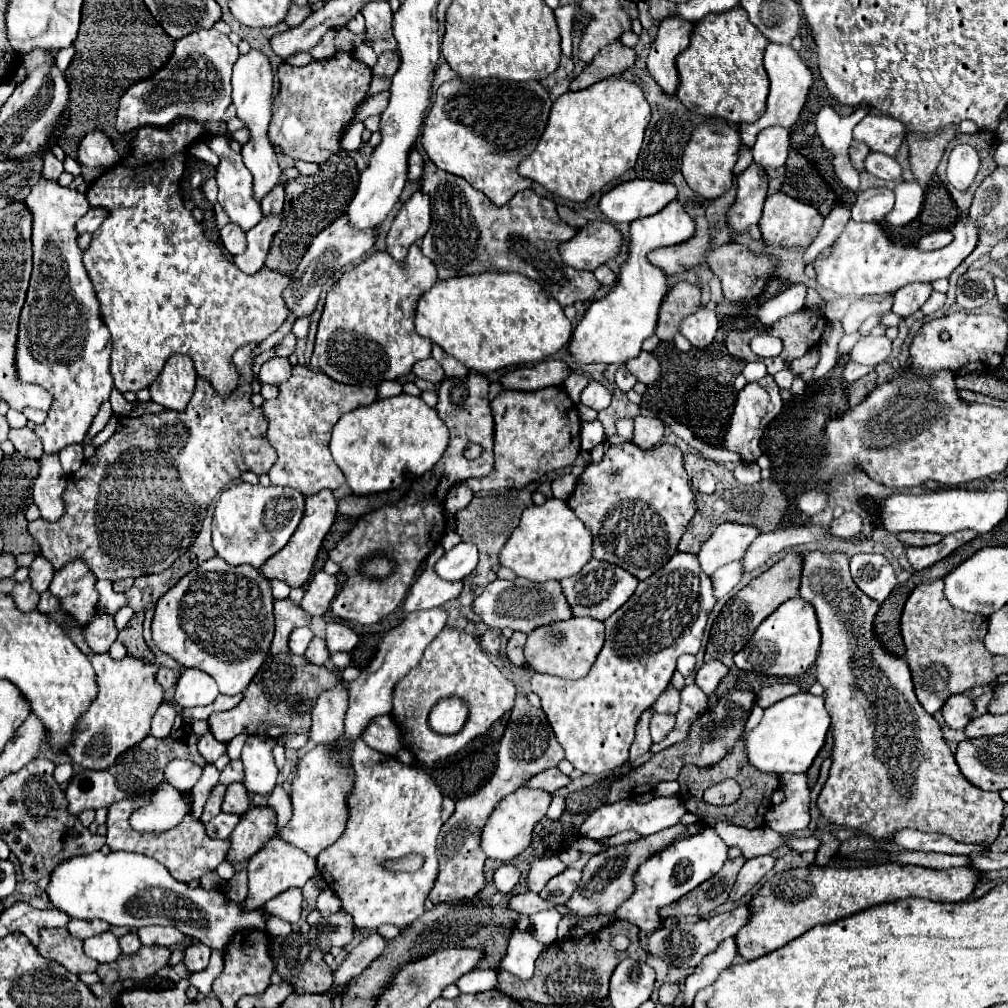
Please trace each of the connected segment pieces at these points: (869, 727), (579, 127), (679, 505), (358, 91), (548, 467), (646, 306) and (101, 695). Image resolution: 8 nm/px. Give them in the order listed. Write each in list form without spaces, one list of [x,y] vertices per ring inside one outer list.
[[[803,551],[801,559],[803,571],[799,595],[817,611],[823,641],[819,657],[815,661],[815,673],[817,681],[825,689],[825,707],[831,715],[835,737],[829,779],[817,797],[817,807],[825,815],[825,819],[829,819],[829,823],[866,833],[842,841],[835,859],[845,859],[862,851],[880,849],[881,845],[889,843],[895,831],[901,829],[945,833],[961,843],[991,845],[1001,829],[1005,801],[999,797],[997,791],[977,789],[959,771],[955,757],[943,739],[939,723],[921,707],[915,697],[909,665],[901,657],[893,657],[875,639],[873,619],[879,603],[857,589],[849,573],[849,557],[845,553]]]
[[[607,77],[583,91],[569,91],[553,103],[535,151],[519,163],[517,173],[557,197],[583,203],[637,163],[649,119],[651,109],[641,87],[623,77]]]
[[[629,441],[607,447],[599,463],[587,463],[567,503],[593,533],[593,559],[617,563],[641,581],[663,567],[663,563],[677,553],[679,539],[687,529],[691,517],[695,515],[695,493],[683,467],[683,455],[679,447],[669,443],[657,445],[647,451]]]
[[[337,51],[331,59],[315,59],[305,67],[293,67],[293,65],[279,65],[279,93],[273,101],[273,119],[269,125],[269,141],[283,149],[293,159],[301,161],[315,161],[315,163],[325,163],[331,155],[341,151],[341,133],[345,131],[345,125],[351,123],[355,117],[355,111],[363,103],[369,85],[371,85],[373,71],[355,59],[353,51]]]
[[[557,385],[537,391],[503,389],[491,401],[491,409],[495,419],[495,465],[489,475],[467,481],[475,493],[503,487],[523,489],[545,473],[573,465],[577,459],[581,451],[581,419],[577,405],[569,399],[565,387]]]
[[[673,201],[669,203],[663,211],[659,211],[657,215],[649,215],[645,219],[637,219],[631,221],[629,225],[629,239],[627,239],[627,259],[625,263],[621,263],[619,271],[617,271],[617,281],[615,287],[599,301],[593,301],[589,305],[589,309],[585,311],[583,319],[577,323],[575,331],[573,331],[573,339],[571,339],[571,355],[579,361],[579,363],[625,363],[633,357],[637,357],[641,353],[641,343],[645,337],[651,337],[655,333],[657,327],[657,317],[659,317],[659,309],[663,303],[663,297],[669,291],[669,283],[667,283],[667,275],[663,269],[659,269],[657,265],[649,263],[647,255],[653,249],[659,247],[673,247],[673,245],[683,245],[685,241],[689,241],[695,233],[695,223],[689,217],[689,213],[683,209],[681,203]]]
[[[109,653],[93,655],[91,659],[97,677],[97,697],[93,705],[77,721],[77,733],[73,733],[73,745],[69,745],[69,757],[83,769],[107,769],[115,759],[143,741],[149,735],[149,725],[157,709],[163,705],[163,689],[155,681],[159,665],[149,665],[133,657],[113,661]]]

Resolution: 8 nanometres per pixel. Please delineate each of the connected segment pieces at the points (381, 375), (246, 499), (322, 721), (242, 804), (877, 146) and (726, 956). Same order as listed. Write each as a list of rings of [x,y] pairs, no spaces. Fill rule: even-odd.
[[[417,245],[409,249],[405,261],[395,261],[389,253],[373,253],[355,269],[343,273],[343,277],[327,293],[327,303],[319,319],[317,341],[311,355],[311,365],[331,379],[349,385],[369,385],[379,387],[387,379],[399,379],[411,373],[415,361],[431,357],[431,341],[415,333],[415,305],[421,295],[437,283],[435,265],[421,253]]]
[[[239,483],[221,493],[213,513],[213,547],[221,559],[229,565],[253,565],[261,567],[271,555],[281,551],[297,525],[303,519],[305,497],[291,487],[279,485],[249,485]]]
[[[339,677],[339,685],[335,685],[329,691],[323,691],[317,697],[317,703],[313,707],[313,727],[309,731],[309,737],[315,743],[335,743],[343,733],[343,719],[347,713],[347,701],[349,691],[347,683]]]
[[[231,783],[227,787],[227,795],[225,795],[225,801],[223,801],[223,811],[243,815],[249,807],[251,807],[251,797],[249,797],[249,793],[245,793],[245,785],[243,783]]]
[[[869,113],[855,129],[853,139],[869,145],[875,153],[885,153],[889,157],[895,157],[903,137],[907,133],[907,127],[889,115],[873,115]]]
[[[731,937],[729,941],[723,941],[721,949],[713,951],[709,957],[705,957],[701,961],[701,965],[697,965],[695,971],[687,977],[687,983],[683,989],[683,1007],[691,1007],[695,993],[699,989],[715,983],[719,973],[733,963],[735,955],[737,955],[737,945],[735,945],[735,939]]]

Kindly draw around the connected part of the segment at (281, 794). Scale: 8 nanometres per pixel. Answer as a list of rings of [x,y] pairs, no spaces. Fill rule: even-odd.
[[[283,787],[273,789],[273,793],[269,797],[269,807],[277,813],[277,831],[279,831],[279,827],[285,827],[291,817],[291,801],[289,801],[287,793],[283,791]]]

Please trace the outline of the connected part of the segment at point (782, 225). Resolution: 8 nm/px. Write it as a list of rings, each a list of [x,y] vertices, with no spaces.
[[[781,191],[773,193],[767,197],[765,205],[763,205],[763,217],[759,221],[759,227],[761,227],[761,233],[763,233],[763,241],[771,247],[781,247],[781,245],[787,245],[787,247],[807,247],[813,243],[813,239],[817,237],[819,229],[823,225],[823,217],[821,213],[807,205],[807,203],[801,203]]]

